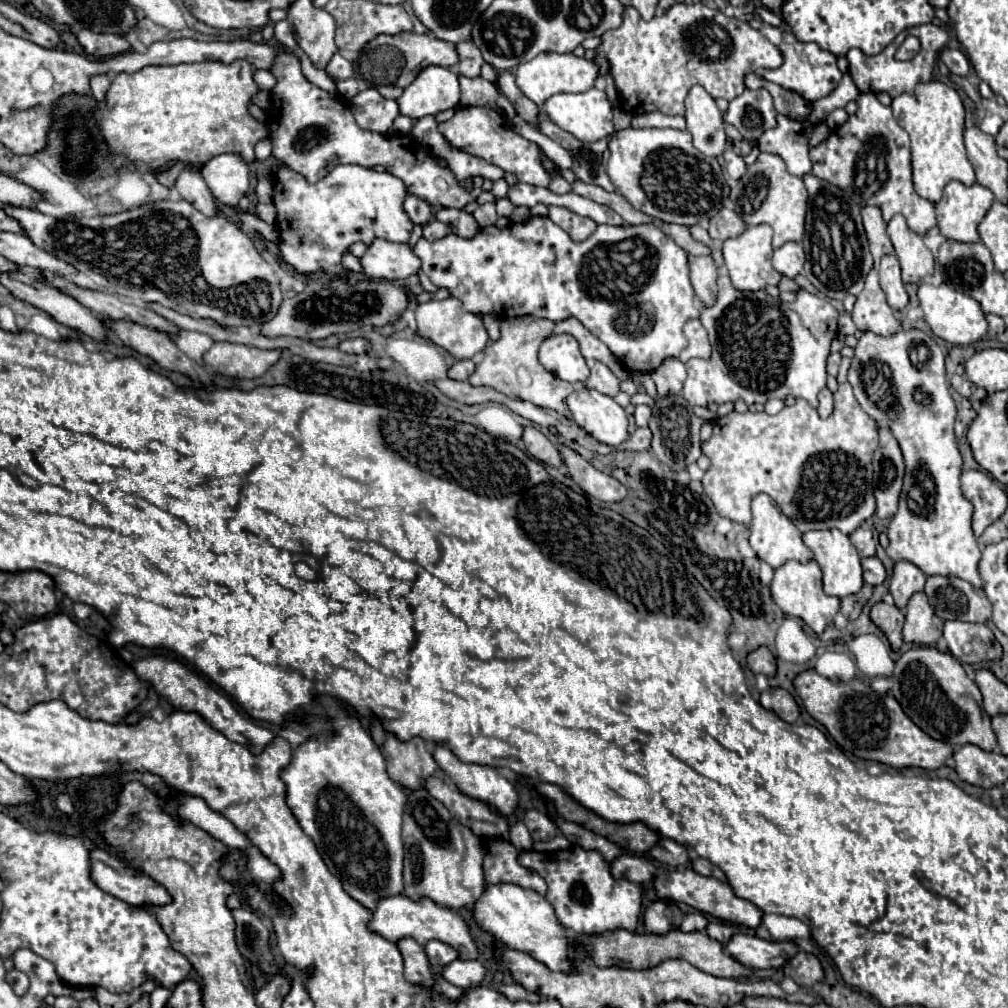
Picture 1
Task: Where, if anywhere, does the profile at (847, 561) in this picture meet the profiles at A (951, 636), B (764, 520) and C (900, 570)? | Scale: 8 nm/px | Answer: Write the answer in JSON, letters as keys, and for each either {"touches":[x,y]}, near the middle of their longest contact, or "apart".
{"A":"apart","B":{"touches":[807,546]},"C":"apart"}

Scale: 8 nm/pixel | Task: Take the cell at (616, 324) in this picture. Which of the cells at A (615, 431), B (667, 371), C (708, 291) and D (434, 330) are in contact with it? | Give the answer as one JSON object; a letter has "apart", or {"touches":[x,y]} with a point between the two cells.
{"A":"apart","B":{"touches":[662,362]},"C":{"touches":[691,281]},"D":{"touches":[462,307]}}

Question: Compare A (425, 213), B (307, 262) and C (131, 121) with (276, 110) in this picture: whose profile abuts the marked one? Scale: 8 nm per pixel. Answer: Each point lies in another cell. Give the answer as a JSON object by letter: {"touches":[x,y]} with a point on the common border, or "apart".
{"A":{"touches":[423,199]},"B":{"touches":[303,175]},"C":{"touches":[267,129]}}

